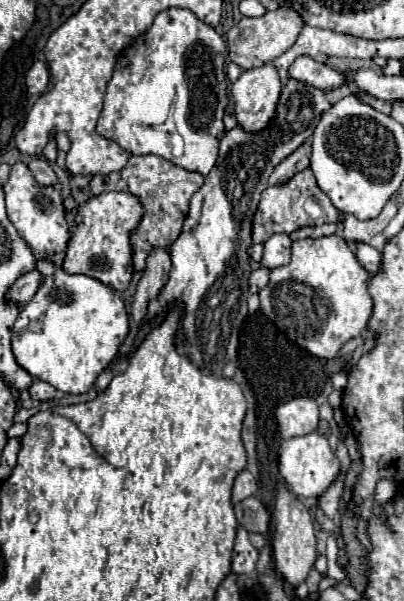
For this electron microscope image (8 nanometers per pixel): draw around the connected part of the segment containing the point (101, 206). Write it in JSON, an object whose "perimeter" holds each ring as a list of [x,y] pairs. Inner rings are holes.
{"perimeter":[[[102,193],[94,199],[88,199],[78,207],[76,213],[76,231],[68,243],[64,269],[68,273],[84,273],[112,285],[118,291],[124,291],[132,279],[130,271],[130,231],[138,225],[142,217],[142,205],[130,193]]]}

